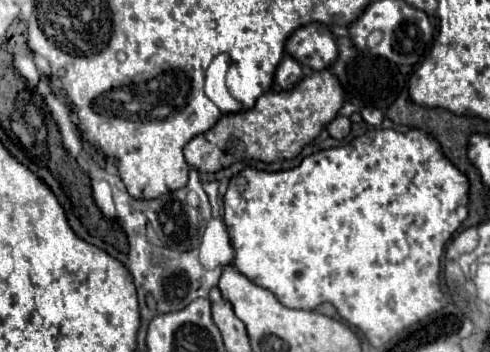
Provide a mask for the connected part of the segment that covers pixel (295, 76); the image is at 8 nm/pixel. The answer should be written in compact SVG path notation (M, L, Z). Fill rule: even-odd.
M285 56L281 60L281 64L277 66L275 72L275 82L283 88L283 90L291 90L295 84L299 84L303 80L303 66L293 58L293 56Z

